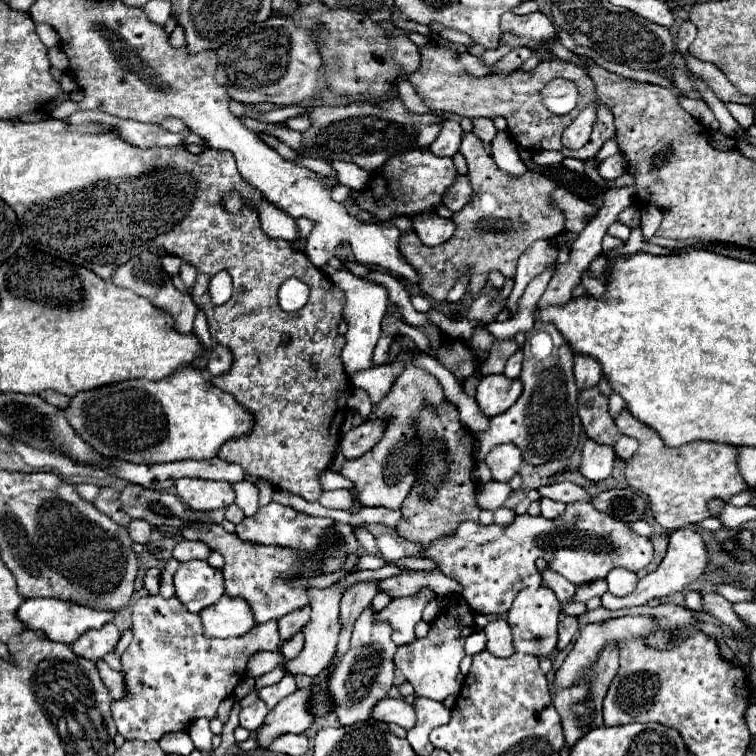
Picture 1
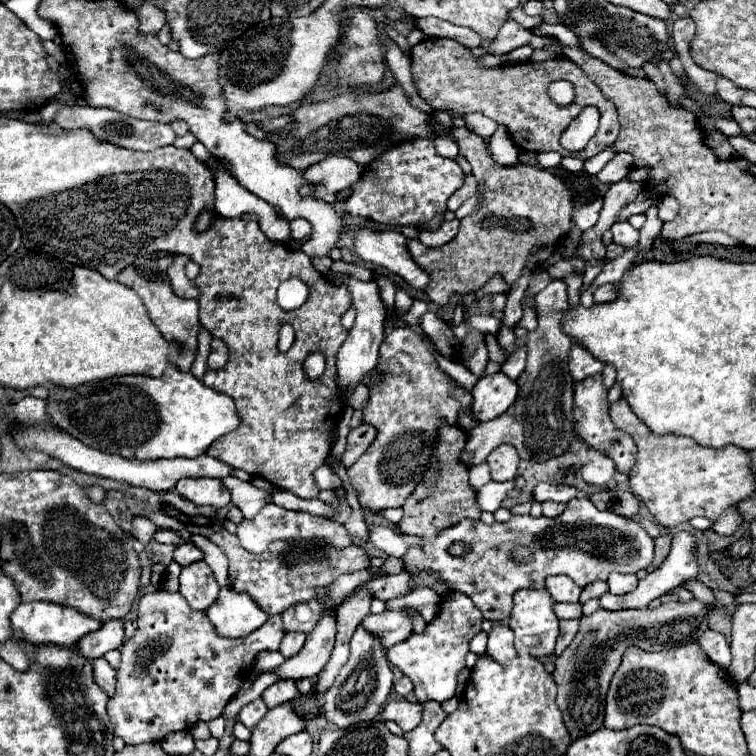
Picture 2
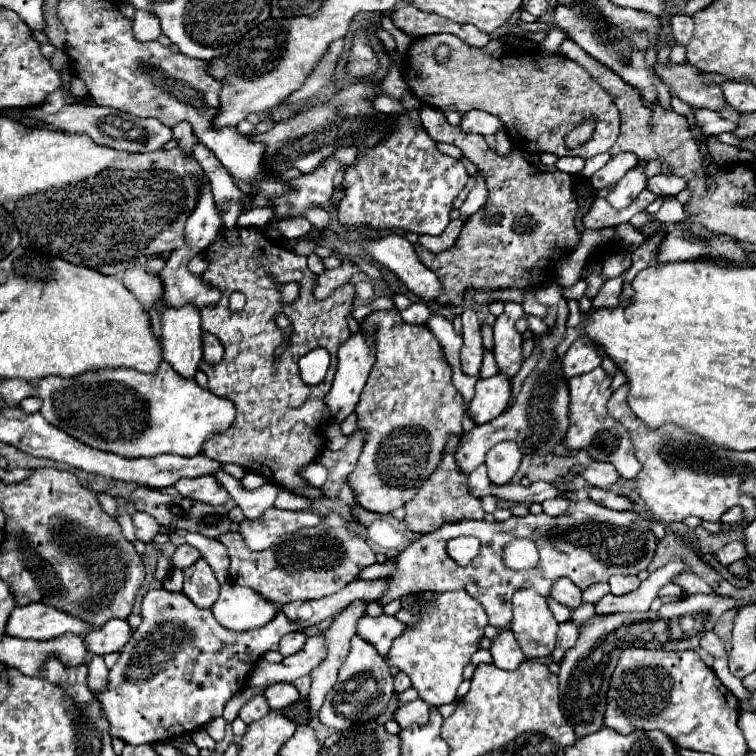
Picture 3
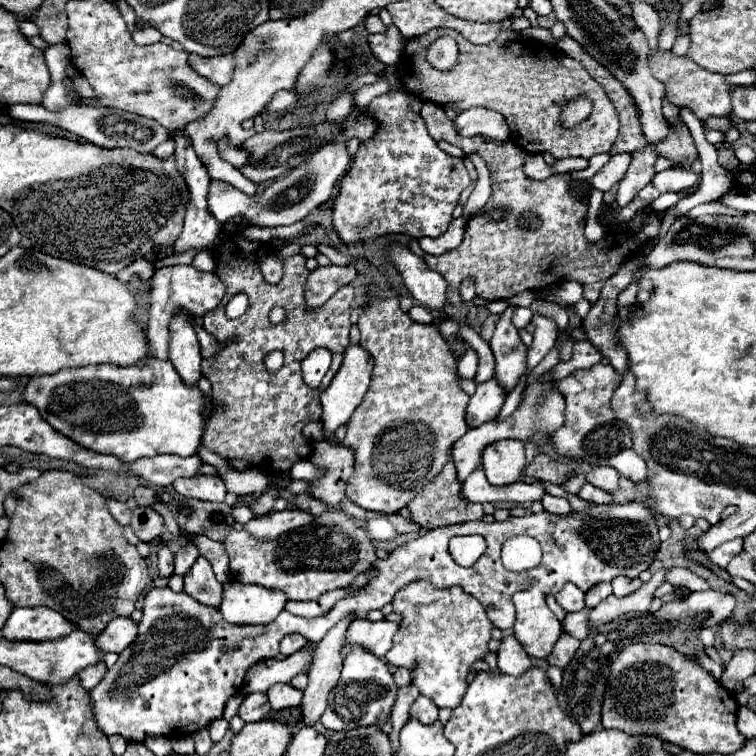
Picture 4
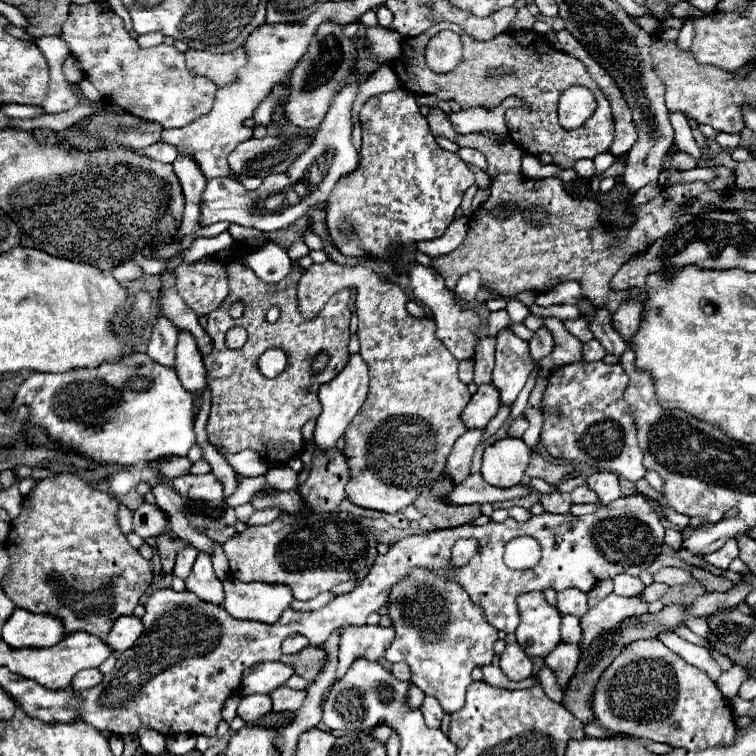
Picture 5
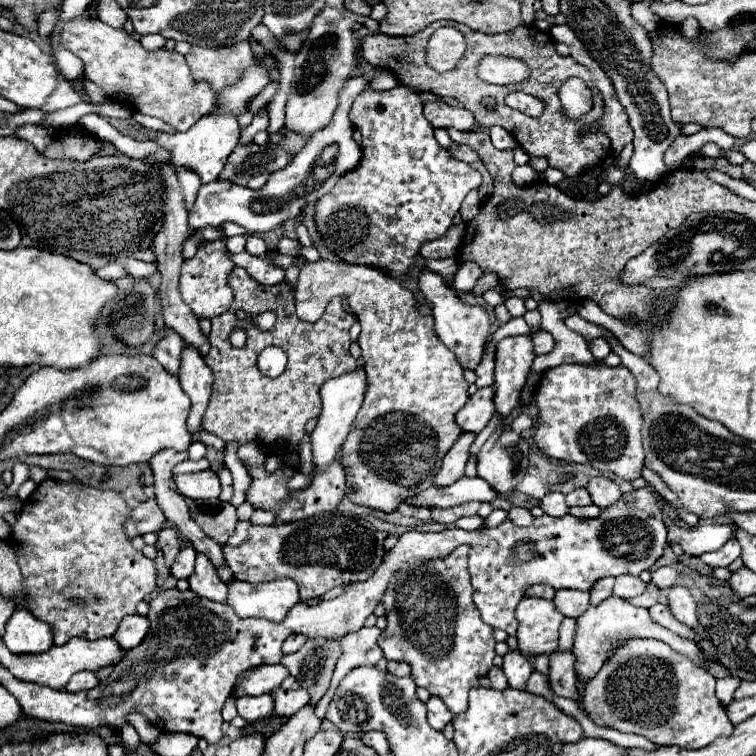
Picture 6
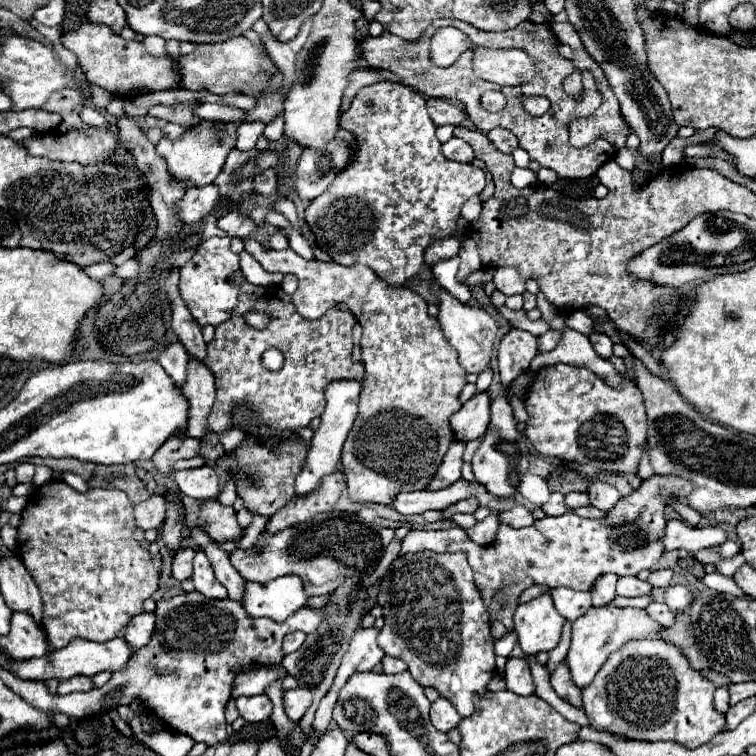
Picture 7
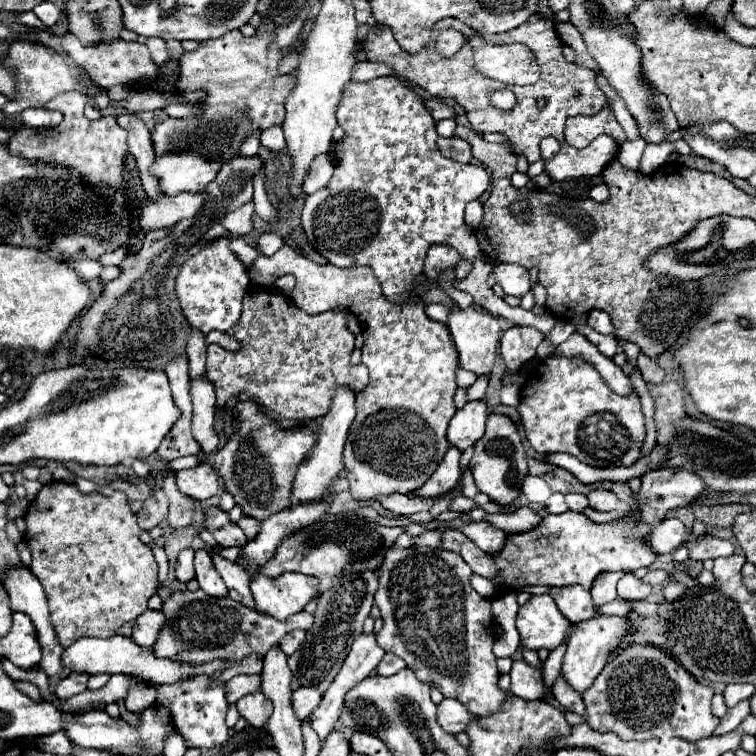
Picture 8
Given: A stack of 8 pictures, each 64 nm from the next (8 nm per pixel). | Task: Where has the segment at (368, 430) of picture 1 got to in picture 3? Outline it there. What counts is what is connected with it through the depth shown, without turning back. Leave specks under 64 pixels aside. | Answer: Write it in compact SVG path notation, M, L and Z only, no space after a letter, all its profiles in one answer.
M354 430L350 436L348 436L348 442L342 450L338 452L332 452L332 450L324 450L322 456L318 458L318 462L322 466L328 468L328 480L326 484L322 486L324 490L324 496L338 496L340 492L340 486L344 482L344 478L354 470L356 466L356 460L364 448L364 442L366 442L366 432L364 430Z

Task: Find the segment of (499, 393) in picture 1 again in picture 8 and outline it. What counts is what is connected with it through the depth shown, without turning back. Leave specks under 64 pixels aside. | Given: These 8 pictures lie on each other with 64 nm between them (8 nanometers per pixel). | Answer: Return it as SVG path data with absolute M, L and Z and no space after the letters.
M484 400L466 402L462 410L458 410L448 426L448 440L458 450L466 450L468 446L476 444L484 436L488 418L488 406Z

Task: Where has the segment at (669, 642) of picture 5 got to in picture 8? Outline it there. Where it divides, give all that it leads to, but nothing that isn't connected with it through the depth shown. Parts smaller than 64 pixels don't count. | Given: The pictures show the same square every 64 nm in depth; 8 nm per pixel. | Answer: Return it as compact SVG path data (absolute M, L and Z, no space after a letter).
M596 612L592 618L582 620L580 624L574 624L574 632L570 634L568 650L562 662L562 676L566 678L566 682L578 692L588 690L596 680L596 676L600 674L600 670L604 668L604 664L610 660L612 652L630 632L634 632L634 626L628 616L606 616Z

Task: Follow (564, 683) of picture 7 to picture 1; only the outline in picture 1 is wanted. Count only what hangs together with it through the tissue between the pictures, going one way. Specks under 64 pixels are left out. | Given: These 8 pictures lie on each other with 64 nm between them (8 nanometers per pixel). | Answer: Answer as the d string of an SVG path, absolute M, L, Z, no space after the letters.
M562 612L560 614L560 624L558 624L558 650L566 648L572 642L576 630L578 630L576 618L572 618L572 616L568 616L568 614Z

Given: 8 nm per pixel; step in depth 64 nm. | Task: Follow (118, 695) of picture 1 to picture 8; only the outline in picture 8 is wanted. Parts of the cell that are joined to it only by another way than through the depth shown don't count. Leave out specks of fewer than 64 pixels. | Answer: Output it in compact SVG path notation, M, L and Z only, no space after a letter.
M72 672L64 680L60 680L60 684L56 686L56 696L60 700L66 700L66 698L70 698L74 694L84 692L86 688L88 688L88 676L78 674L78 672Z

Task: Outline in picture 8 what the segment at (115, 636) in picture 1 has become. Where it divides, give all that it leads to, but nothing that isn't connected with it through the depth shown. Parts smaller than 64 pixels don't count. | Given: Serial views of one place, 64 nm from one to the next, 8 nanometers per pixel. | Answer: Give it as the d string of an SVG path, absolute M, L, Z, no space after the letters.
M146 610L142 616L136 618L134 628L132 628L132 640L136 644L140 644L142 648L150 648L162 628L162 624L166 622L162 612L154 612L154 610Z

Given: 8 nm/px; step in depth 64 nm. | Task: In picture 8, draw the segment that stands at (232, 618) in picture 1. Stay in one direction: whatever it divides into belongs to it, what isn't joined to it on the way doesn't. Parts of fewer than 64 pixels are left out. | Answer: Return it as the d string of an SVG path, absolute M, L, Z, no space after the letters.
M286 572L278 578L256 576L250 582L254 610L276 620L286 620L288 616L304 610L308 600L316 596L316 584L318 582L314 578L296 572Z

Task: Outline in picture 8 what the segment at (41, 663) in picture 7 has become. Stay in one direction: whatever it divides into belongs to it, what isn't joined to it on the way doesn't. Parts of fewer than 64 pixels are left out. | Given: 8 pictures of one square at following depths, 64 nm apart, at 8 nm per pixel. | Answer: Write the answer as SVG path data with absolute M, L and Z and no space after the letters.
M112 636L112 638L80 638L76 640L72 646L68 646L62 654L62 666L68 668L70 672L84 672L88 676L92 674L132 674L138 678L144 678L146 682L152 684L172 684L178 680L186 680L188 676L196 676L196 674L212 674L218 668L224 668L224 664L220 660L202 664L202 666L188 666L188 664L180 664L174 660L160 660L152 654L150 648L140 648L136 646L130 638L126 636Z

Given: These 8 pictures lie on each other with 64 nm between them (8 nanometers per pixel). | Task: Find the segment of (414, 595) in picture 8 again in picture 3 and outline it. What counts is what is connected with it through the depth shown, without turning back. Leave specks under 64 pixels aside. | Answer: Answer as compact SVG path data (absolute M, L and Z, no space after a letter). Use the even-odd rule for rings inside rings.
M454 538L448 542L448 550L450 550L450 556L454 560L462 560L466 564L466 560L472 560L476 554L478 554L478 548L480 548L480 542L474 540L474 538ZM442 592L438 594L436 606L430 614L422 614L422 620L416 626L408 626L406 632L392 644L388 652L388 662L396 666L400 672L406 672L416 688L418 696L432 706L448 704L456 698L456 690L462 684L462 670L470 662L470 656L478 650L478 640L484 636L484 626L488 624L486 612L472 596L466 592Z

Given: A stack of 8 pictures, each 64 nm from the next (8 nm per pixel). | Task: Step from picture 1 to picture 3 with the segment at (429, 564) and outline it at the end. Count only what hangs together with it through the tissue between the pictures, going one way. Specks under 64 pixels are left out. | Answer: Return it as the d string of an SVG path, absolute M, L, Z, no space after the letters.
M388 558L384 564L372 564L360 572L360 578L364 580L374 580L374 578L386 578L396 572L396 560Z

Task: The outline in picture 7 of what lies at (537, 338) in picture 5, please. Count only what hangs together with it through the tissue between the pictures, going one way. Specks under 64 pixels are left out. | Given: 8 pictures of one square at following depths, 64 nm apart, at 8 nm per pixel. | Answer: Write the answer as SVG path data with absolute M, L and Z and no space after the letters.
M548 330L546 334L542 334L538 338L538 350L540 352L548 352L548 350L552 350L558 344L558 340L560 340L560 334L554 332L554 330Z

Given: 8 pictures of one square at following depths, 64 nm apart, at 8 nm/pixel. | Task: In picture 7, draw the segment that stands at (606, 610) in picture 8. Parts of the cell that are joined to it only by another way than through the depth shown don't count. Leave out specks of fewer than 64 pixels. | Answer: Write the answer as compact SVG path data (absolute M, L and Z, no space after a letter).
M616 596L612 600L616 606L636 606L636 608L646 608L652 602L652 596L642 596L642 598L620 598Z

